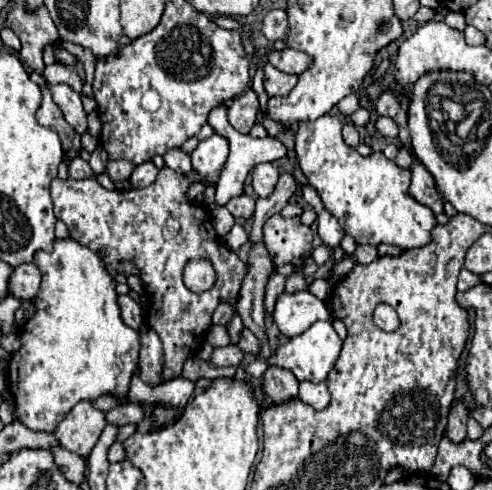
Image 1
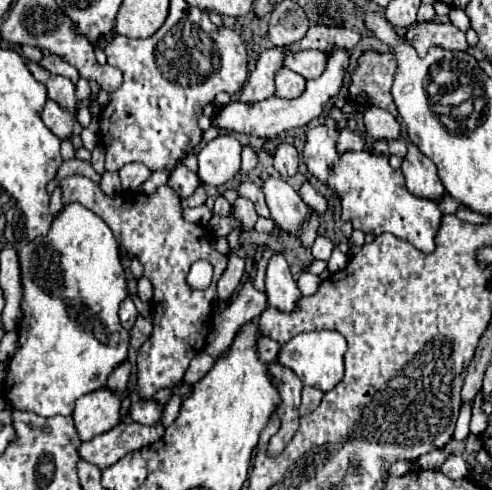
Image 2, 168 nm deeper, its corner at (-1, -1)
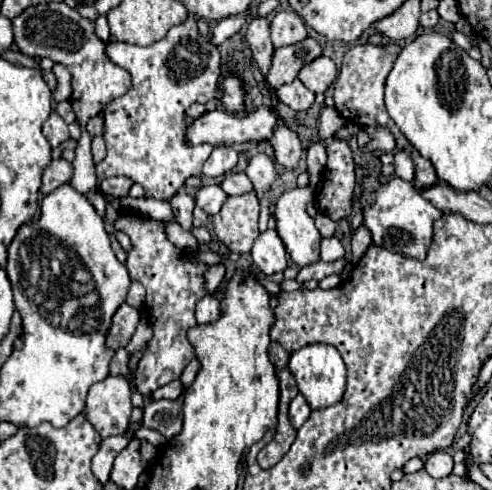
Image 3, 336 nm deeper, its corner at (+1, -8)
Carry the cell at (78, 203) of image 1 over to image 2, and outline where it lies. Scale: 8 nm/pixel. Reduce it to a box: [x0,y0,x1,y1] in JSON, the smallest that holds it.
[47,175,227,399]

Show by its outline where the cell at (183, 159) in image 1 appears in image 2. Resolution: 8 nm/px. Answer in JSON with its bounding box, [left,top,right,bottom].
[169,163,199,197]

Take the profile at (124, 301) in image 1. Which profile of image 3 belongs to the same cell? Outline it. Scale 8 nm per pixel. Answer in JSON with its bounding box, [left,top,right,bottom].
[107,304,139,350]

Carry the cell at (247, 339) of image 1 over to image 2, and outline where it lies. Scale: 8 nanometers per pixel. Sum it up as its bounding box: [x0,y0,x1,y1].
[257,337,281,365]

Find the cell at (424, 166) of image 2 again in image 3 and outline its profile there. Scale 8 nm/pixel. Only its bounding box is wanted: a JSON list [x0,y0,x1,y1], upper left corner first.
[333,44,439,188]

